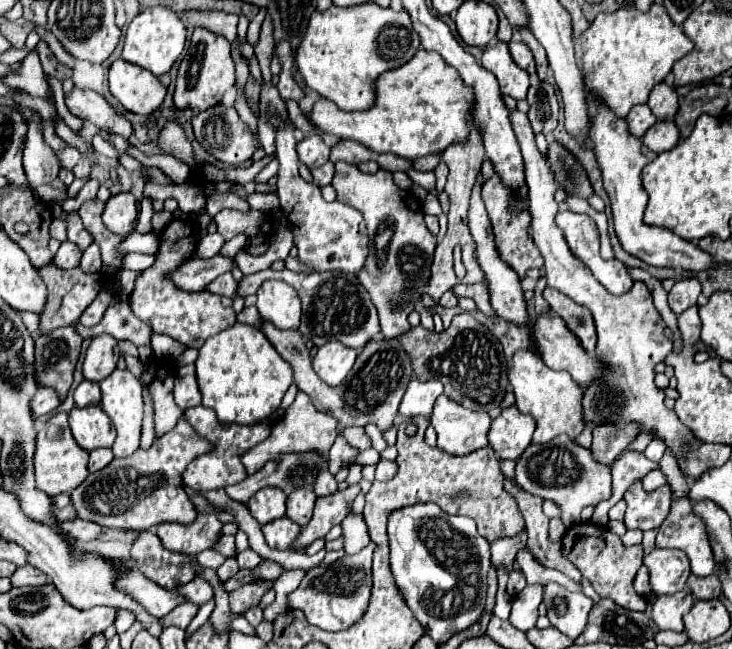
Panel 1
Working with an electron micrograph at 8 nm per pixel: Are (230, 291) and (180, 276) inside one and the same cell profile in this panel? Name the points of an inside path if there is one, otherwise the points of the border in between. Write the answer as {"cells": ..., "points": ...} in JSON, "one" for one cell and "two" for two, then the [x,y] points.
{"cells":"two","points":[[206,290],[206,287],[210,285],[210,283],[212,283],[214,279],[217,279],[218,277],[225,275],[226,273],[232,272]]}

